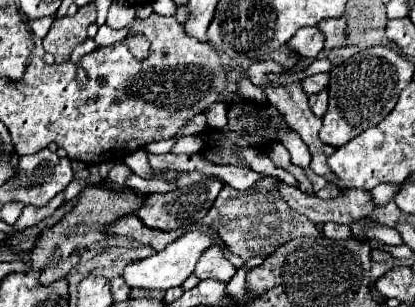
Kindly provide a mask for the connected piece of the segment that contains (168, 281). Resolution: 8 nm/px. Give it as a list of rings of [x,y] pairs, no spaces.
[[[195,231],[195,233],[187,233],[183,237],[179,237],[177,241],[169,243],[163,251],[141,259],[141,261],[131,261],[125,265],[123,269],[123,279],[127,283],[127,287],[131,289],[161,289],[167,291],[171,287],[179,287],[195,269],[195,263],[199,259],[199,255],[211,245],[211,235]]]

